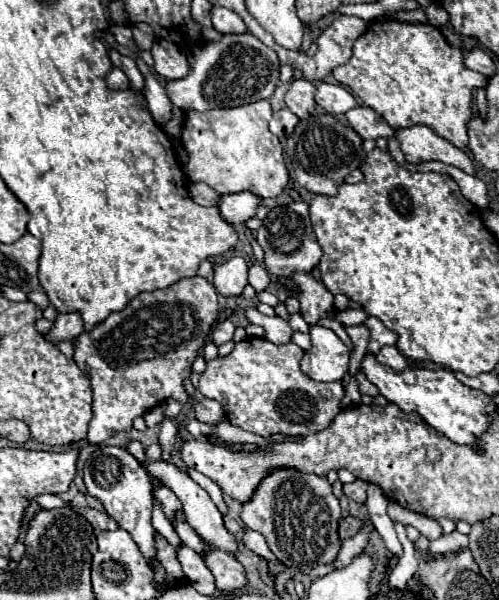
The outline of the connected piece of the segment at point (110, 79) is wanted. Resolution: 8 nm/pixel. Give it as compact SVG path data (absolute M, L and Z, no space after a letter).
M113 67L111 73L107 75L107 85L111 89L127 89L129 87L129 79L127 79L127 75L121 69Z

